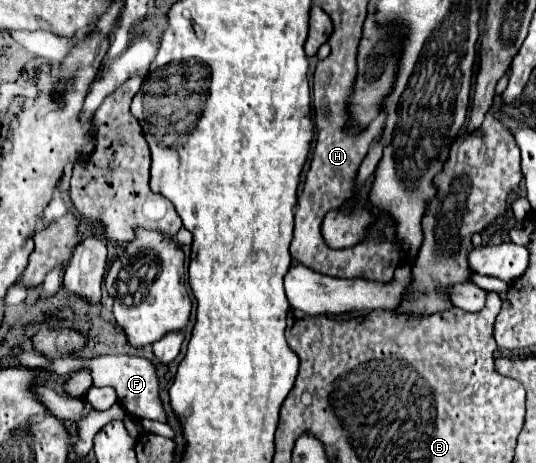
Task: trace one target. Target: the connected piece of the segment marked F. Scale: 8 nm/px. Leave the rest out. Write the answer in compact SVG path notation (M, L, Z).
M98 356L92 358L90 362L90 374L94 378L94 386L110 386L116 390L118 402L120 406L126 410L126 414L134 420L158 420L158 422L166 422L166 414L160 402L160 394L158 394L158 374L156 374L156 366L140 356Z

